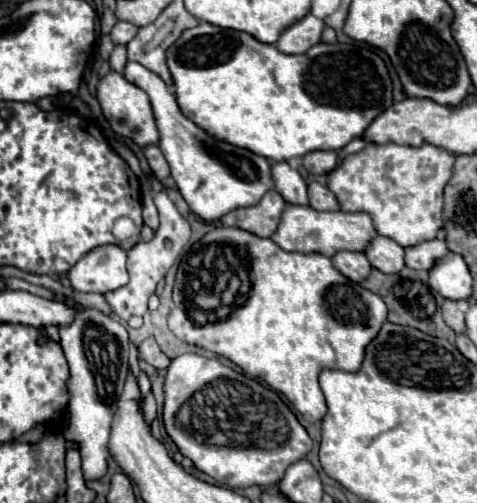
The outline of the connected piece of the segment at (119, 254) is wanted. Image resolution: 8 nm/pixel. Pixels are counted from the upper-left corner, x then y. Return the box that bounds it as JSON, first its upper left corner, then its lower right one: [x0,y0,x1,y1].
[68,244,128,294]

